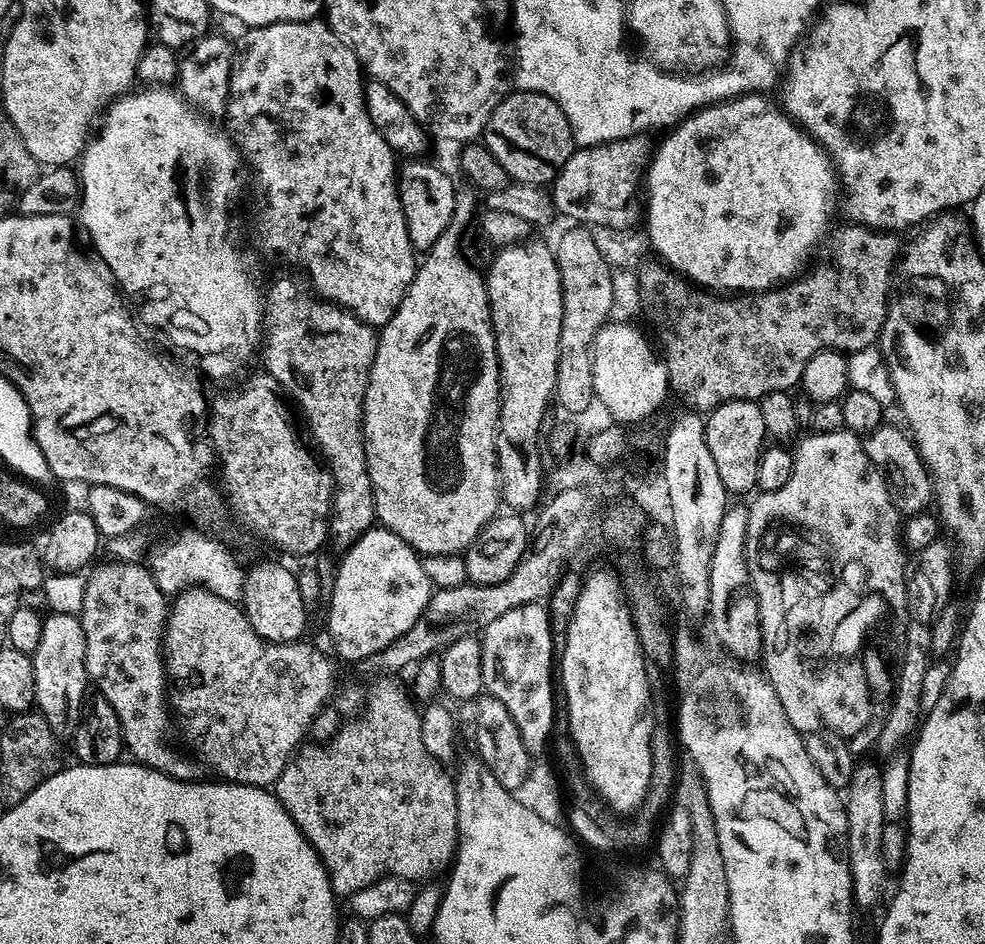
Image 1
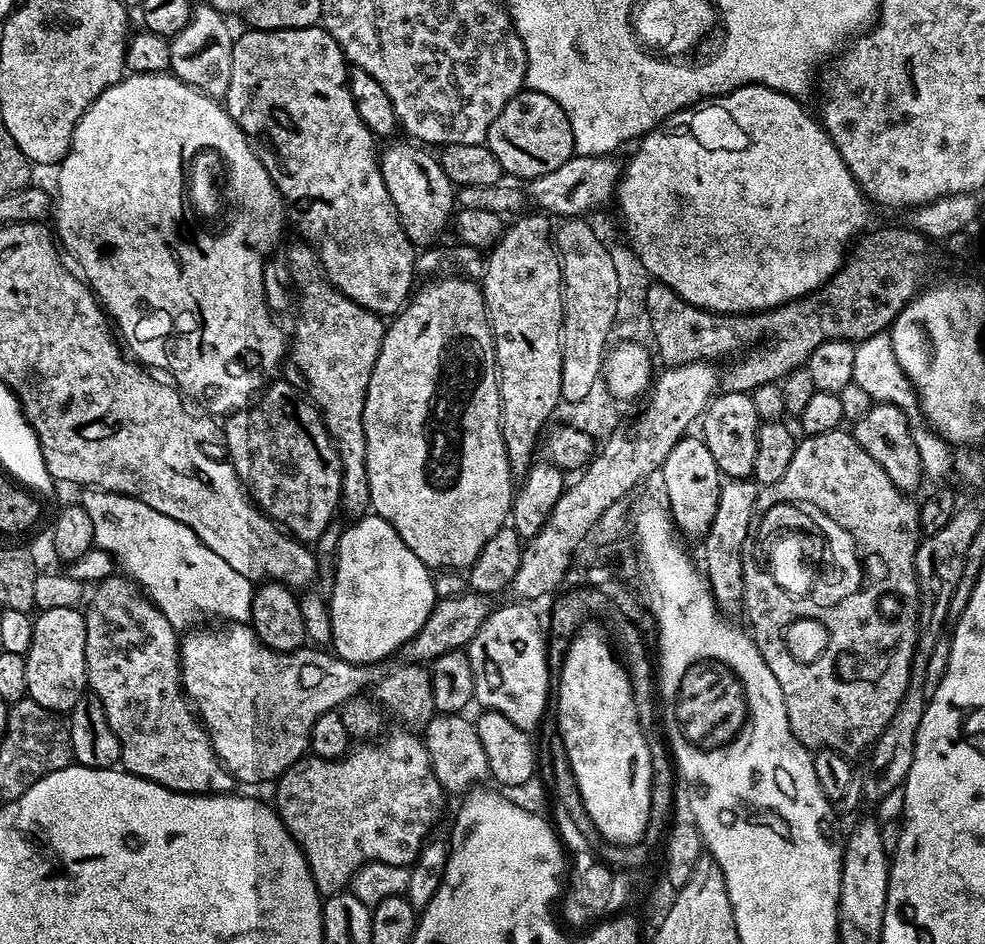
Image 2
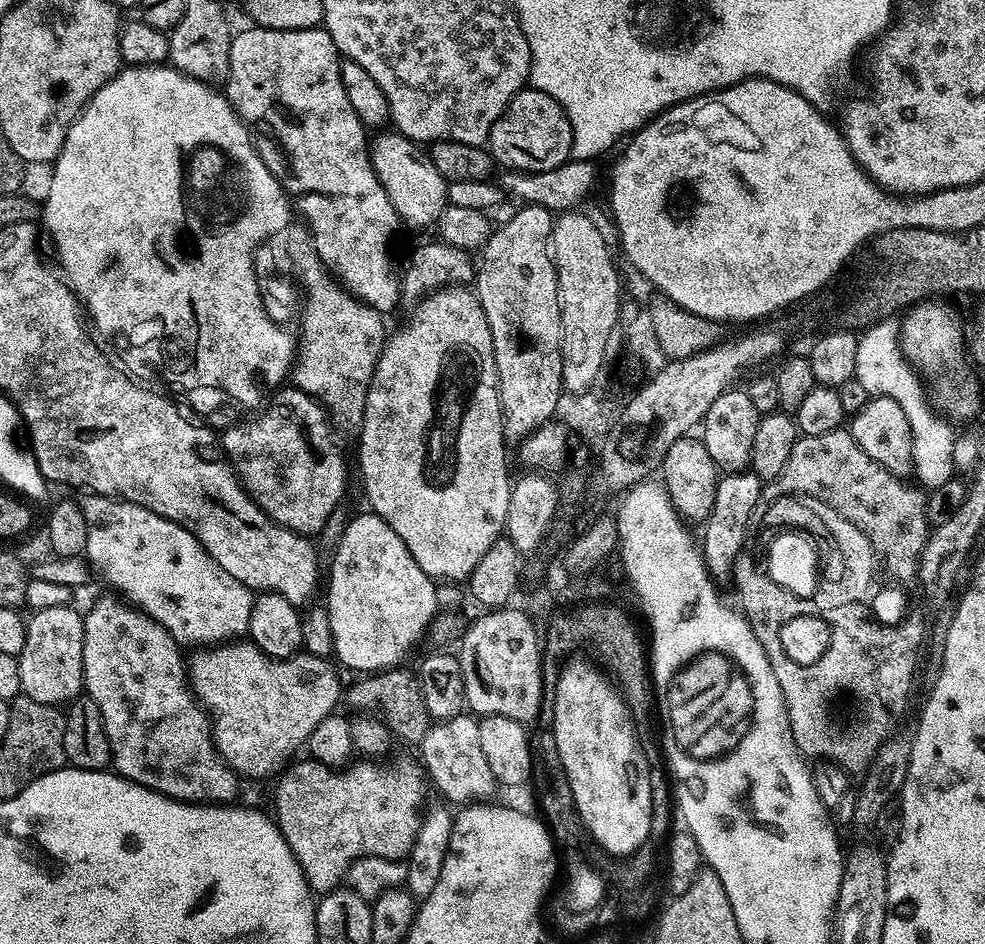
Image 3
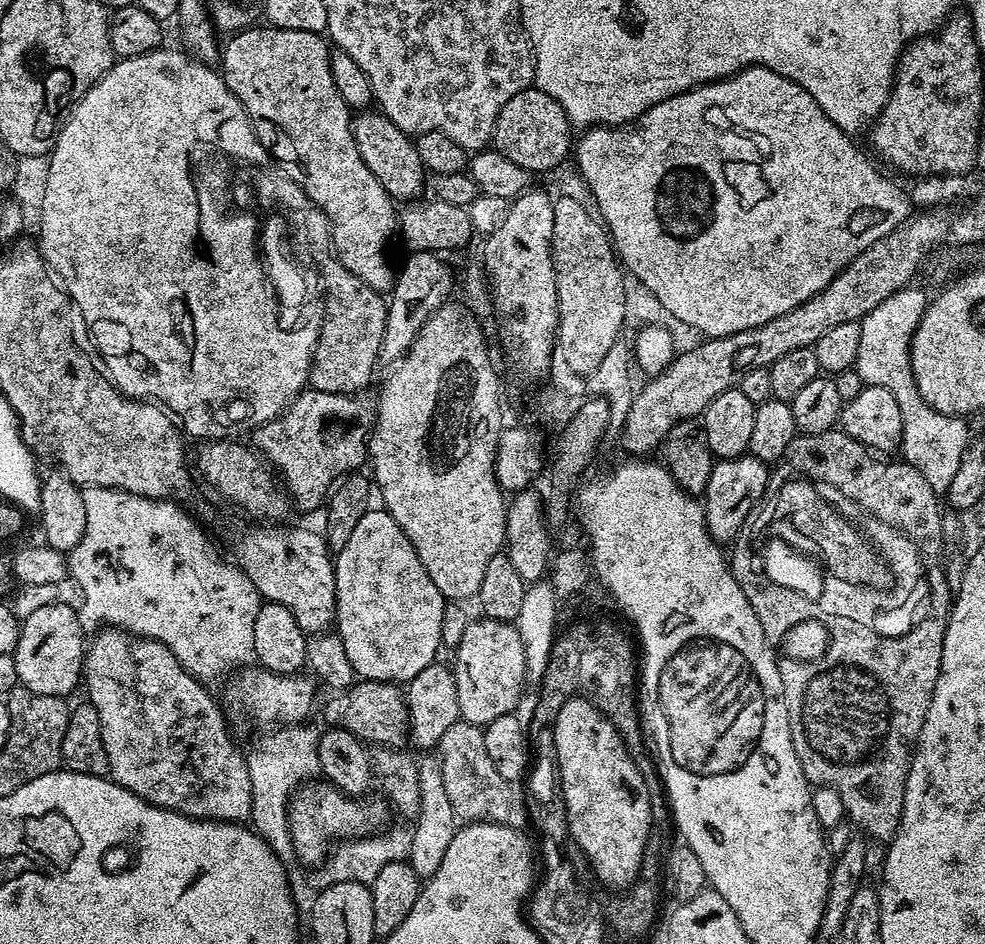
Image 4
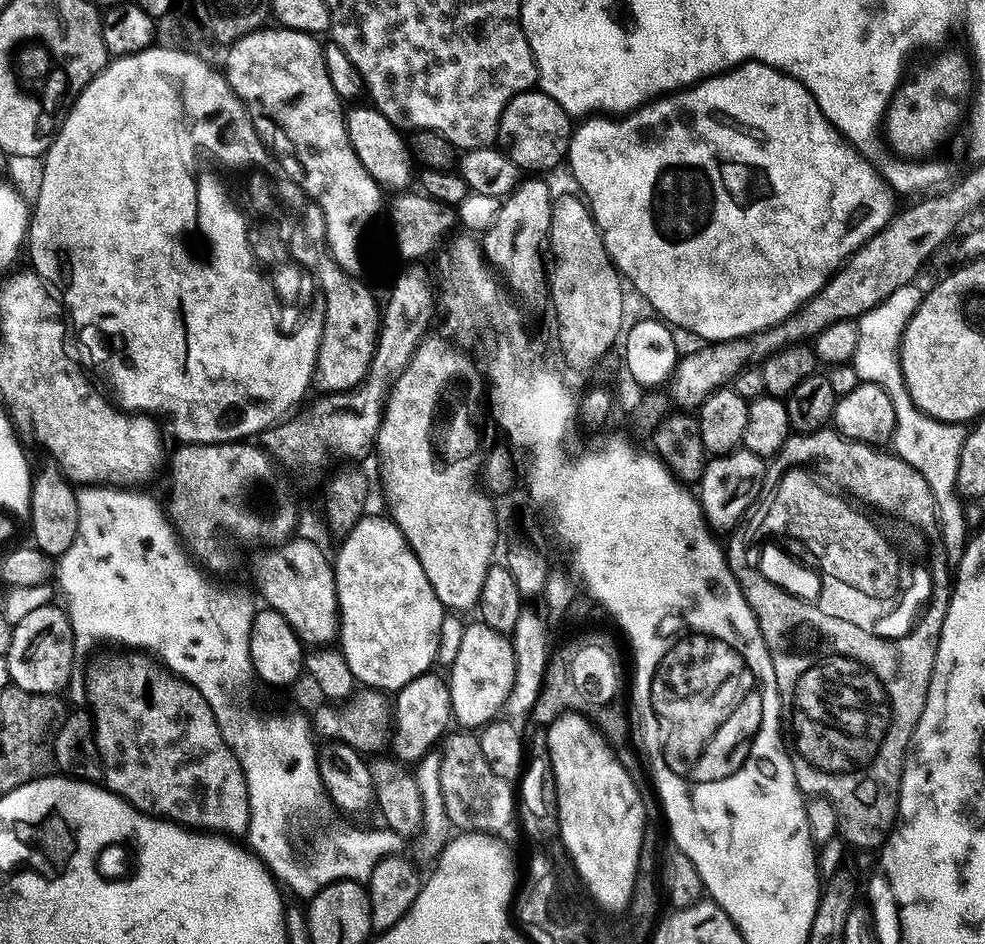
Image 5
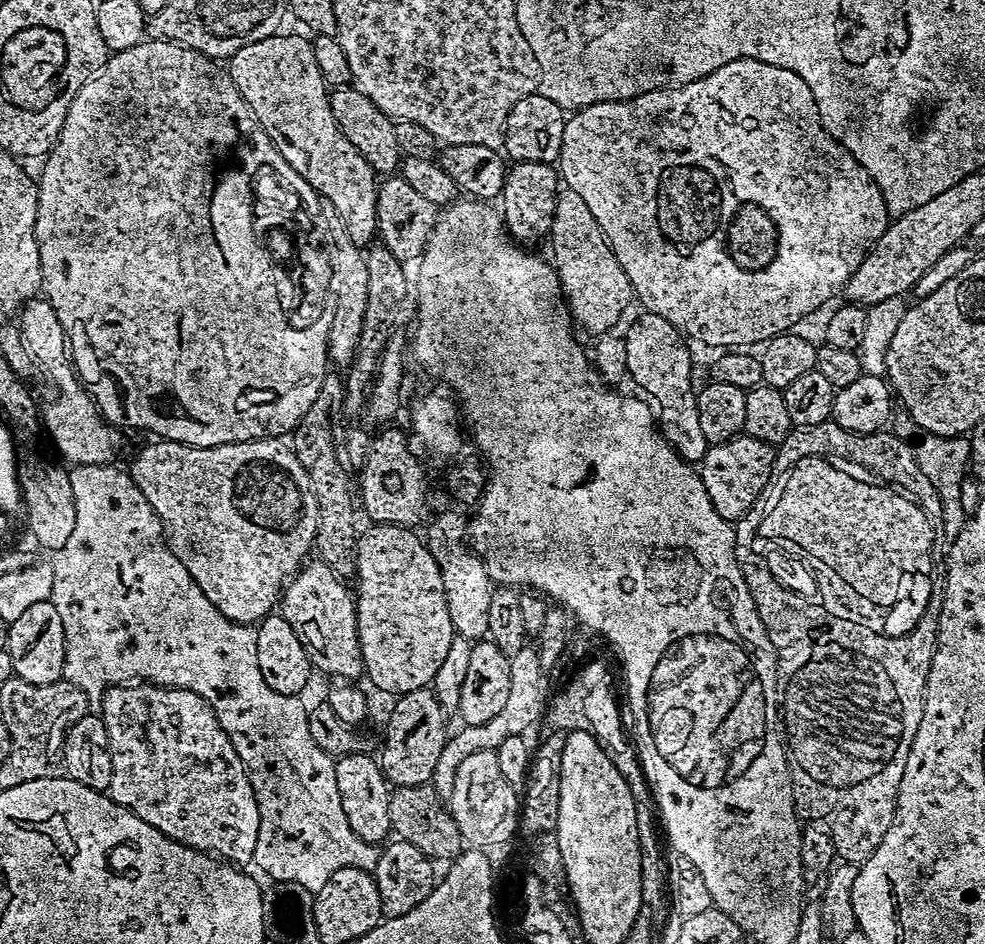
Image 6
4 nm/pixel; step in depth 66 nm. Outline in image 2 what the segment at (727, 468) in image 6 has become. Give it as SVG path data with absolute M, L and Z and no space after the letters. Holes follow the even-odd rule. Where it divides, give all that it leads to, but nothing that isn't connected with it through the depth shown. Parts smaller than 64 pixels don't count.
M749 478L746 480L728 480L721 483L720 497L718 498L718 510L714 510L714 522L710 526L710 530L704 536L702 541L702 547L704 547L704 564L702 560L702 568L706 573L706 579L708 581L708 587L712 589L712 596L716 599L716 606L720 609L721 613L729 614L728 612L740 612L744 603L744 579L742 578L742 546L746 542L746 534L750 530L750 522L753 520L753 516L756 512L756 493L758 491L758 485L755 480Z

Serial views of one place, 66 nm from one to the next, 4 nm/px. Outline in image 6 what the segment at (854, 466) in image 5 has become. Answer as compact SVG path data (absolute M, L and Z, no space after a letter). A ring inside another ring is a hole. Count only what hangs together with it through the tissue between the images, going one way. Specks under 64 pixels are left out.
M833 419L822 422L818 426L793 428L792 433L776 448L774 472L777 477L783 478L787 476L788 471L792 469L793 463L797 460L811 456L836 457L835 455L841 456L844 460L853 460L854 463L861 464L866 471L873 472L873 474L868 474L879 478L889 486L895 486L904 495L912 497L924 509L929 518L939 515L938 490L934 490L934 482L930 482L930 478L926 478L926 474L922 474L916 461L915 447L901 436L897 436L892 430L858 434L850 430L842 430L842 426L838 426Z

